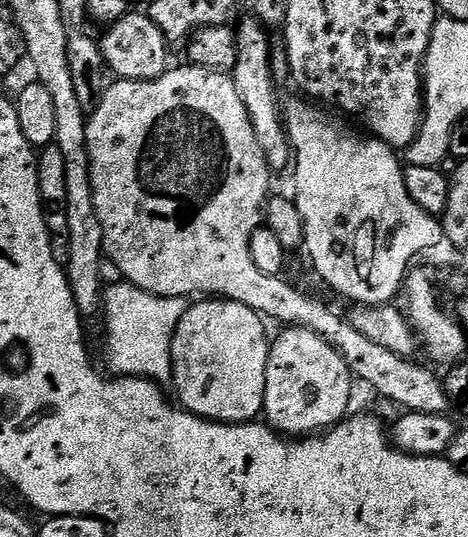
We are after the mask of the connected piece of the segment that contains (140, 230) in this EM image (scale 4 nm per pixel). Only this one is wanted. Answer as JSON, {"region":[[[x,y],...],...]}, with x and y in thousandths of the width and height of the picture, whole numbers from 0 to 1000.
{"region":[[[400,123],[376,125],[370,132],[368,127],[353,128],[333,147],[250,145],[239,151],[248,155],[235,156],[216,177],[212,171],[209,182],[194,201],[199,207],[192,207],[186,216],[179,246],[188,264],[188,330],[197,346],[197,374],[205,391],[205,408],[214,413],[214,425],[222,436],[222,467],[229,480],[231,475],[239,480],[241,493],[265,510],[259,514],[271,525],[286,529],[295,538],[316,542],[323,549],[342,549],[348,557],[380,557],[404,553],[402,549],[419,549],[410,553],[489,557],[543,575],[566,596],[579,598],[583,594],[585,600],[598,601],[596,605],[662,613],[662,620],[679,620],[679,628],[688,628],[688,635],[697,635],[735,667],[739,680],[752,689],[754,700],[767,711],[771,706],[782,719],[797,721],[816,741],[831,743],[838,750],[848,750],[855,762],[863,765],[951,771],[962,758],[957,734],[949,724],[942,700],[938,696],[929,698],[921,691],[921,687],[925,689],[921,682],[915,682],[917,685],[904,683],[897,676],[880,676],[889,672],[878,667],[850,657],[833,657],[833,650],[806,642],[801,635],[791,635],[780,624],[765,620],[765,613],[756,613],[756,605],[748,605],[744,592],[733,585],[724,587],[718,579],[707,579],[688,559],[665,557],[658,549],[641,549],[639,538],[628,529],[613,527],[607,516],[571,512],[560,508],[560,501],[551,501],[551,493],[543,493],[543,479],[534,479],[534,441],[547,430],[547,425],[558,421],[564,380],[577,367],[577,354],[573,356],[573,309],[577,309],[577,298],[556,274],[547,242],[534,225],[530,205],[500,158],[494,138],[459,132],[447,125]]]}

